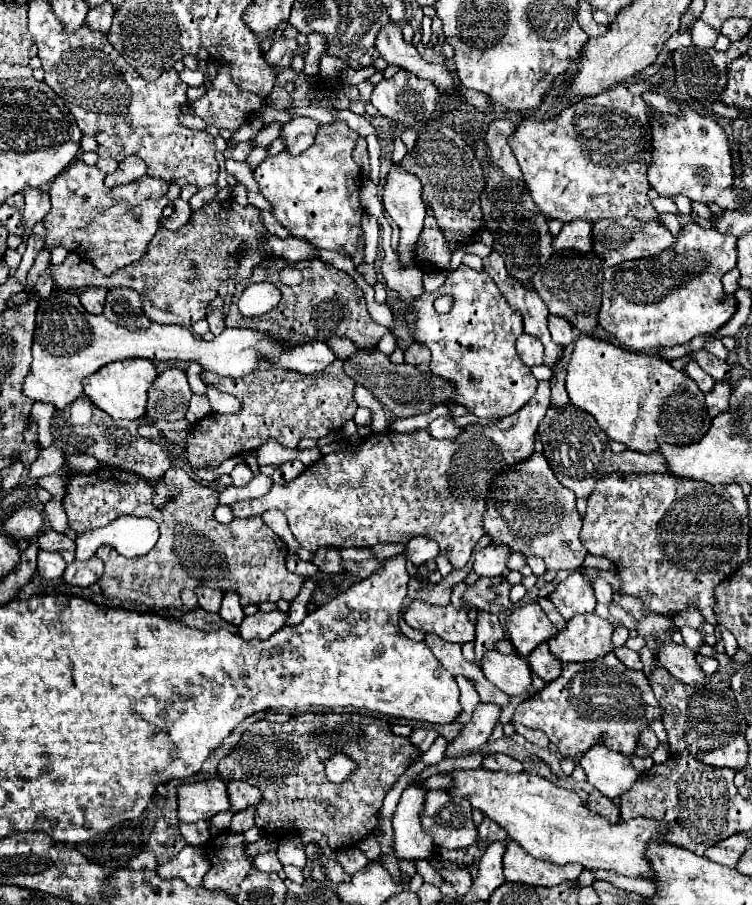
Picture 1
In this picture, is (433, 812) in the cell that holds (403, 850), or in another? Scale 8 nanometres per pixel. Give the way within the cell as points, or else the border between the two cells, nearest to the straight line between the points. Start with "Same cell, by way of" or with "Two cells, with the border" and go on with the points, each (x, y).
Two cells, with the border (429, 791), (425, 798), (424, 814), (421, 814), (421, 826), (424, 826), (425, 832), (429, 833), (429, 836), (432, 838), (433, 844), (436, 847)

